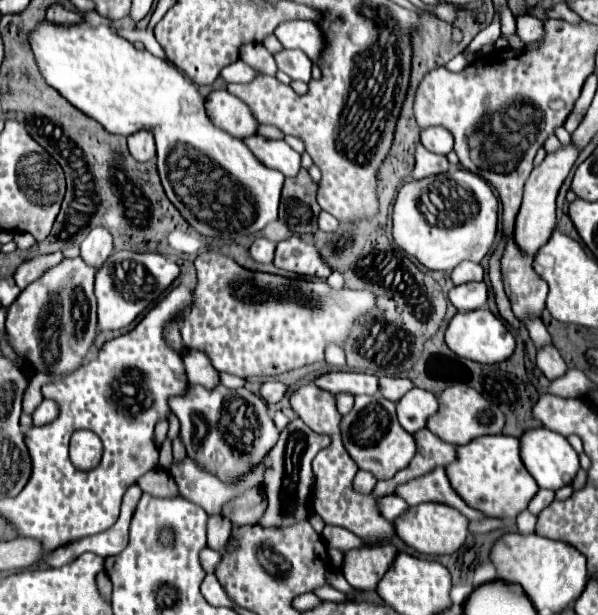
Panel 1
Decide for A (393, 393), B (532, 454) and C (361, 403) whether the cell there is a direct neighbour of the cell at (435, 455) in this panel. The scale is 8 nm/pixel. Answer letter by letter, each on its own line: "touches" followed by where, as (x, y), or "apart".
A: apart
B: apart
C: touches (406, 465)

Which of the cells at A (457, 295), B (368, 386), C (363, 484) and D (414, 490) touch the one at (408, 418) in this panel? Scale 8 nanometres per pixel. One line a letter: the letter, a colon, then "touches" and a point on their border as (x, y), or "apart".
A: apart
B: apart
C: apart
D: apart

